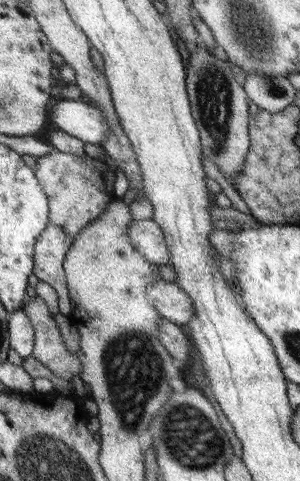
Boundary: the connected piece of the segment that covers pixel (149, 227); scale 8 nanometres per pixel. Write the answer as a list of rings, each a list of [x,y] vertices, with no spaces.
[[[132,220],[129,224],[129,239],[133,241],[133,247],[141,255],[145,255],[151,263],[168,264],[170,262],[169,249],[166,237],[157,223],[149,221]]]

